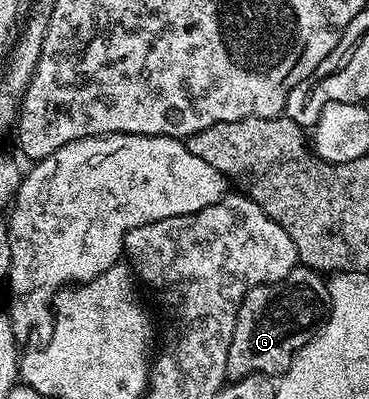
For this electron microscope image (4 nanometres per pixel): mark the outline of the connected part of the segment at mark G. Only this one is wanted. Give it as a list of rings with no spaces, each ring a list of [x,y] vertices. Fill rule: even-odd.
[[[299,266],[293,268],[286,275],[286,279],[276,282],[275,284],[257,284],[252,290],[248,290],[248,294],[244,298],[244,302],[240,306],[240,310],[236,314],[236,330],[232,330],[232,346],[228,346],[228,366],[226,367],[226,375],[230,380],[239,380],[245,376],[268,376],[271,378],[281,377],[283,372],[288,370],[288,366],[294,361],[294,355],[300,351],[307,342],[309,342],[315,334],[315,331],[322,327],[326,322],[327,316],[330,314],[330,285],[319,273],[313,268]]]

